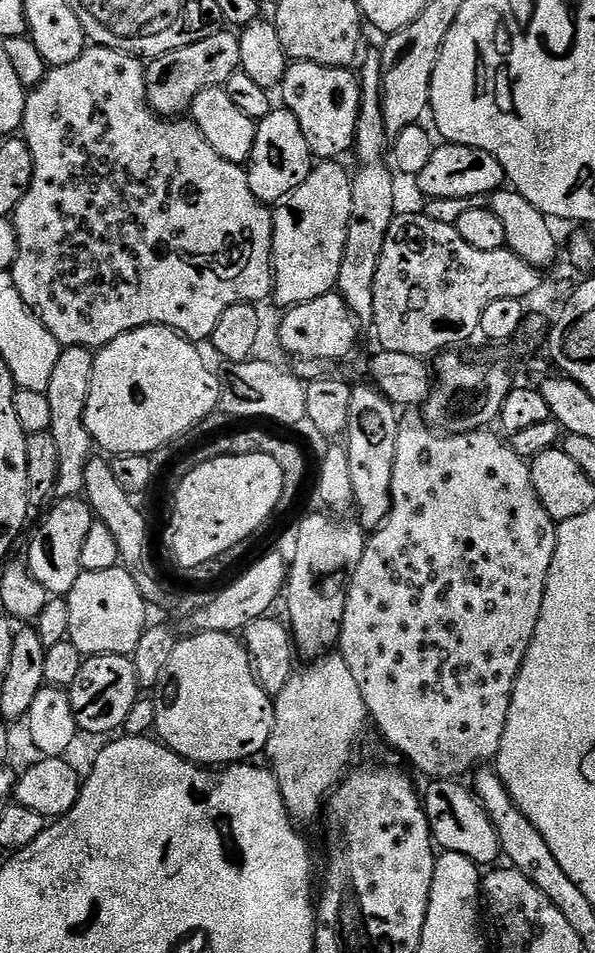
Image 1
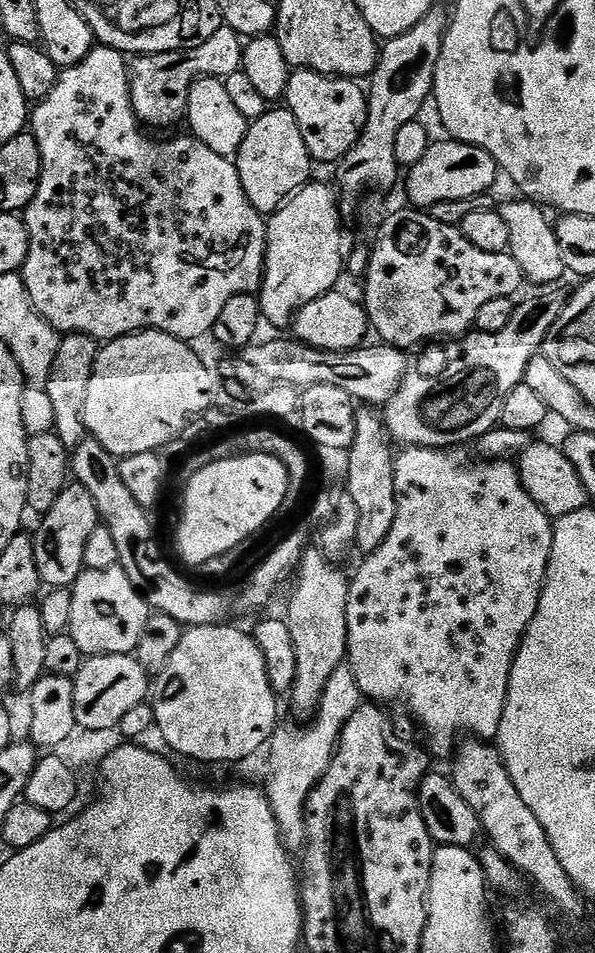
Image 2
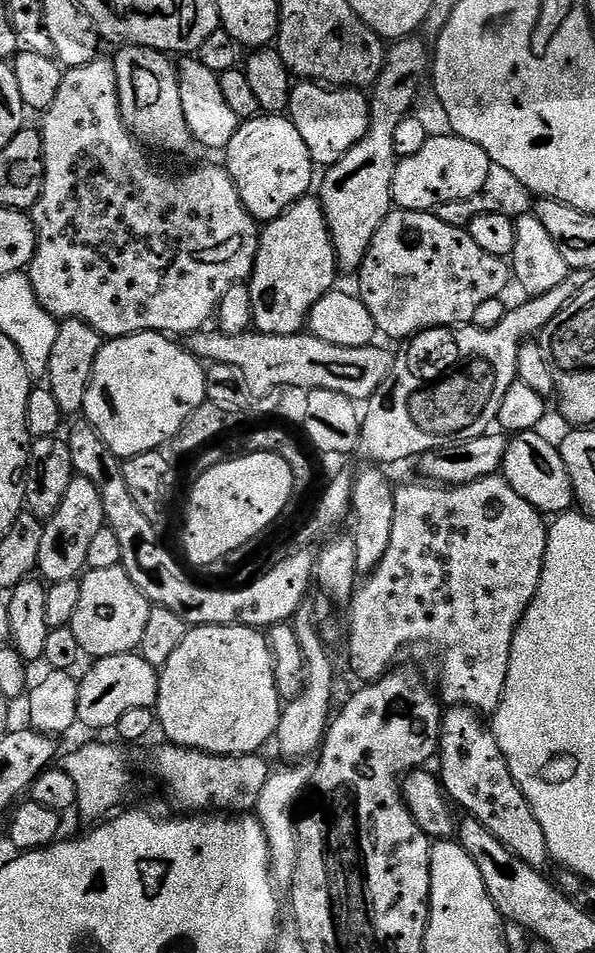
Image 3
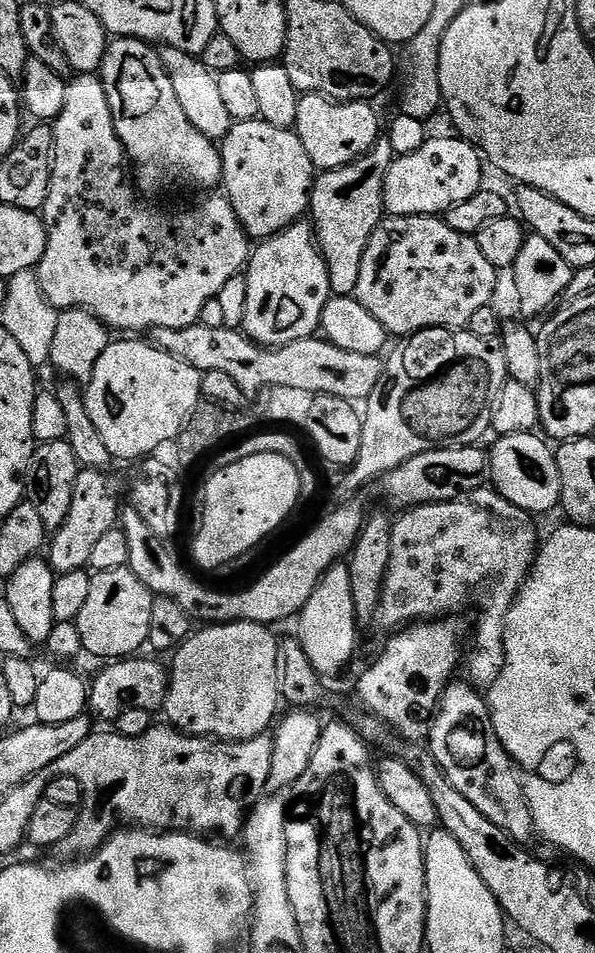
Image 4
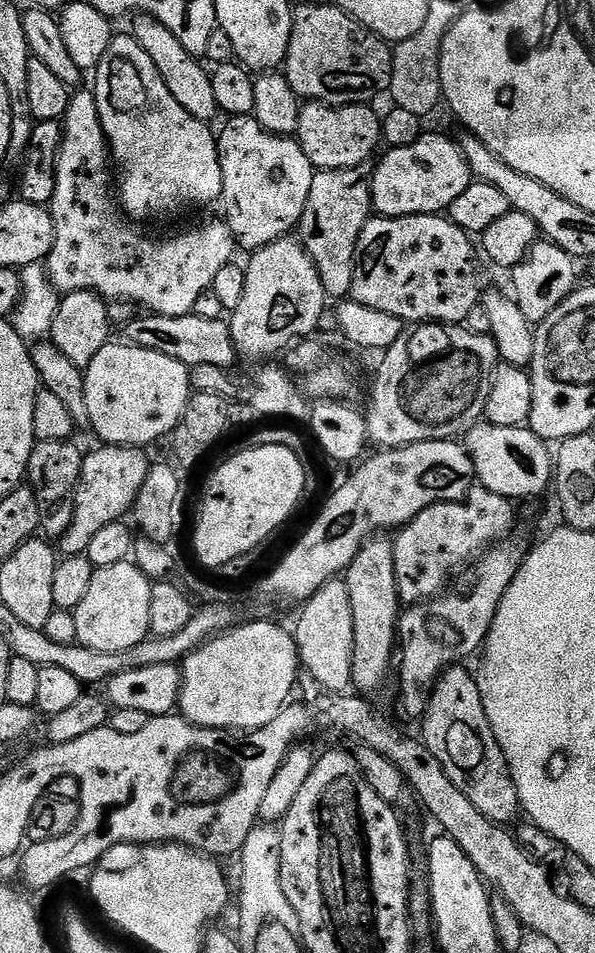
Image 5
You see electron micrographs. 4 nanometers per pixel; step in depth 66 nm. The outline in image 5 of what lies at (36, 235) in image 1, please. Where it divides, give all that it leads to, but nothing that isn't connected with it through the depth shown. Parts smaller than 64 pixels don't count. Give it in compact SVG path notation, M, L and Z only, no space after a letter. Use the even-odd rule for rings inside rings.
M92 90L72 92L72 101L64 119L64 137L58 154L58 170L54 182L54 198L50 205L54 222L54 246L46 261L48 277L57 292L97 292L105 301L129 300L141 304L143 311L158 316L190 316L197 311L196 303L211 289L214 277L222 266L233 263L232 251L238 245L232 239L232 231L223 219L216 218L209 224L200 224L189 232L177 236L164 236L159 240L143 232L139 223L133 222L122 211L114 195L114 164L102 120L98 114L98 102Z

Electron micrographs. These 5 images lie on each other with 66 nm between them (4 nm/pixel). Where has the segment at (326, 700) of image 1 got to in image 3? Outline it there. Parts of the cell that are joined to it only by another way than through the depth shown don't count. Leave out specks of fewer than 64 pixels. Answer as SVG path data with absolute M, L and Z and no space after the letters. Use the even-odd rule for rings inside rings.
M300 762L293 763L292 768L280 768L269 775L264 784L262 794L258 798L254 815L264 828L268 839L268 859L272 870L272 883L277 889L291 889L294 870L298 862L298 834L296 833L296 818L294 809L303 797L305 788L308 787L309 769Z

